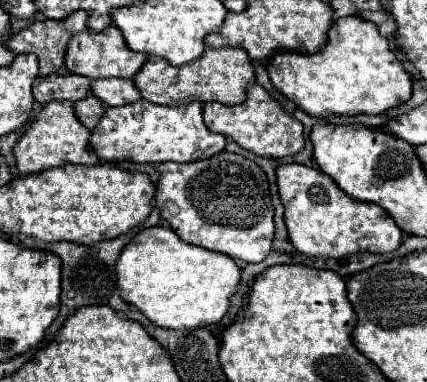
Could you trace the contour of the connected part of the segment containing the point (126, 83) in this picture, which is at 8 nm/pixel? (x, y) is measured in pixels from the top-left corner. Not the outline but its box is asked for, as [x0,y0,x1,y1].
[92,78,140,106]

